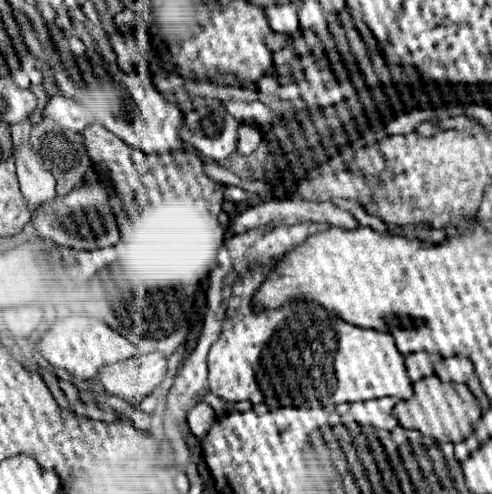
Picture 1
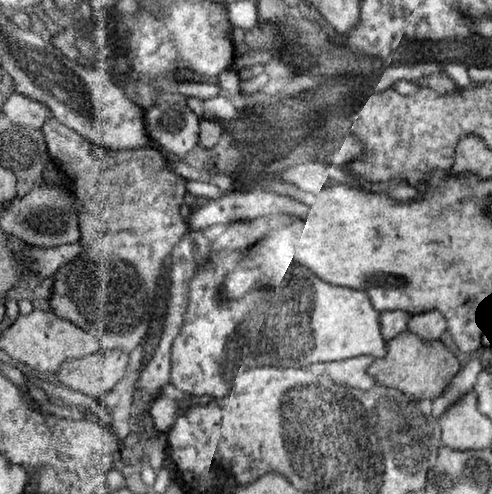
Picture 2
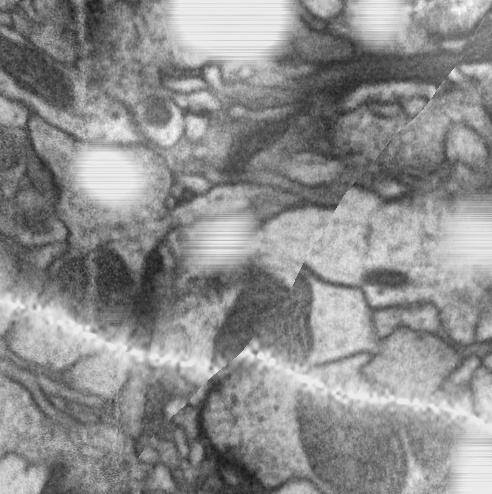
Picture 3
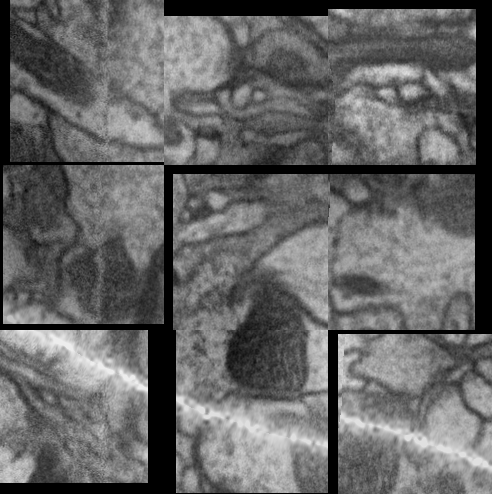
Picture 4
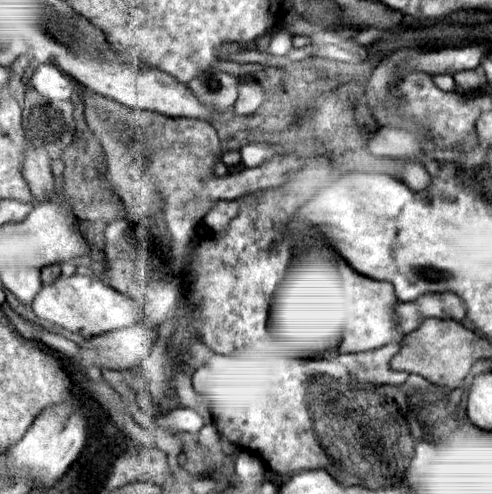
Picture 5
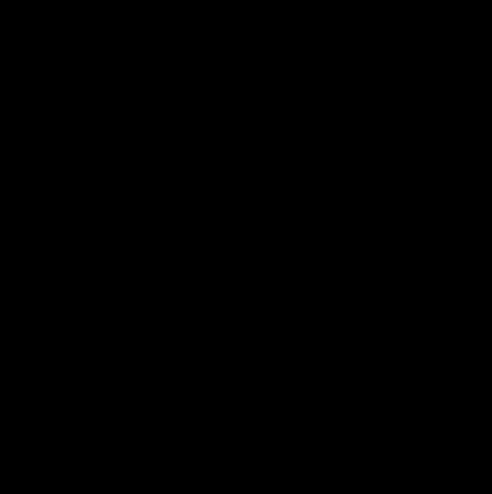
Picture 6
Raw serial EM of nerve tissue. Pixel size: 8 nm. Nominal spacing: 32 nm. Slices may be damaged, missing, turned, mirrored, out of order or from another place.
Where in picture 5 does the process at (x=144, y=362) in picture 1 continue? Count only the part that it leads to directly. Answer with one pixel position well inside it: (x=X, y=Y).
(x=121, y=349)

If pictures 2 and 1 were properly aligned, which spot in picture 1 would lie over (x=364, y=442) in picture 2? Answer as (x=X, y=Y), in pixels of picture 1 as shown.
(x=386, y=484)

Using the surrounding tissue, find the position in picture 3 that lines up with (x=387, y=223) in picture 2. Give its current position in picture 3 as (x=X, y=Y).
(x=381, y=220)

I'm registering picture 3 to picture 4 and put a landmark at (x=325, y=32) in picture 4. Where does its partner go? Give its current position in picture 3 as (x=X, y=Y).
(x=311, y=6)

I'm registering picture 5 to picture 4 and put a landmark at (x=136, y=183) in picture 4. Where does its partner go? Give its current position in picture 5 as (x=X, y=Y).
(x=176, y=154)

